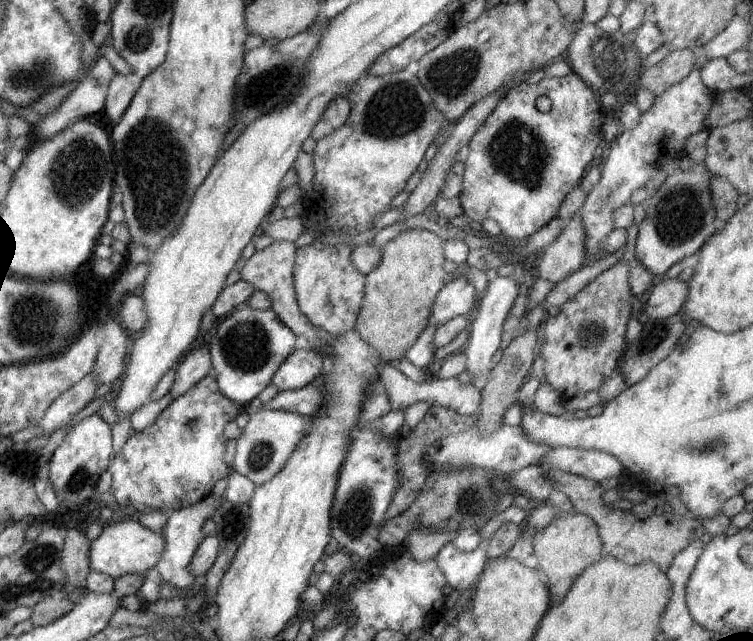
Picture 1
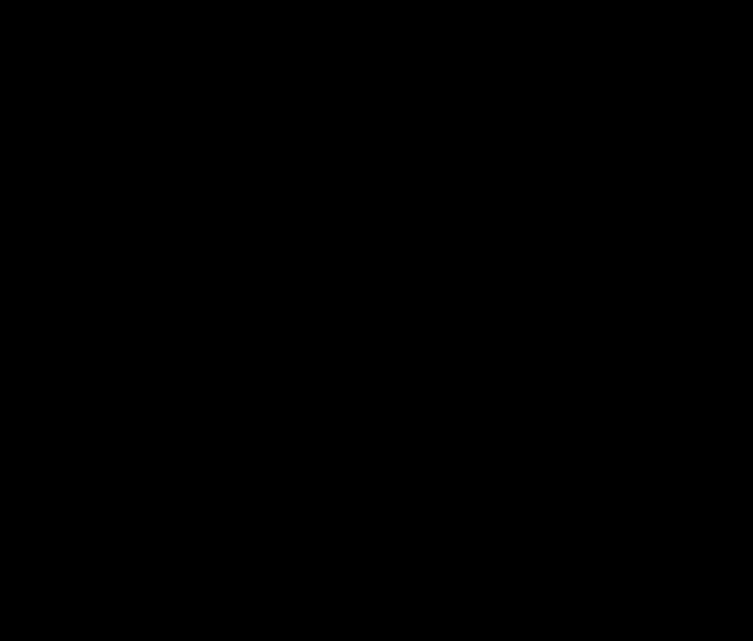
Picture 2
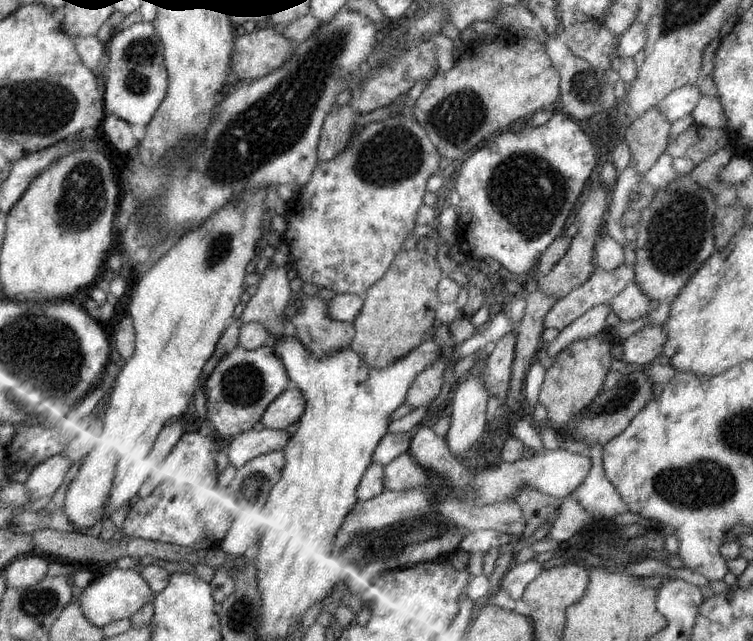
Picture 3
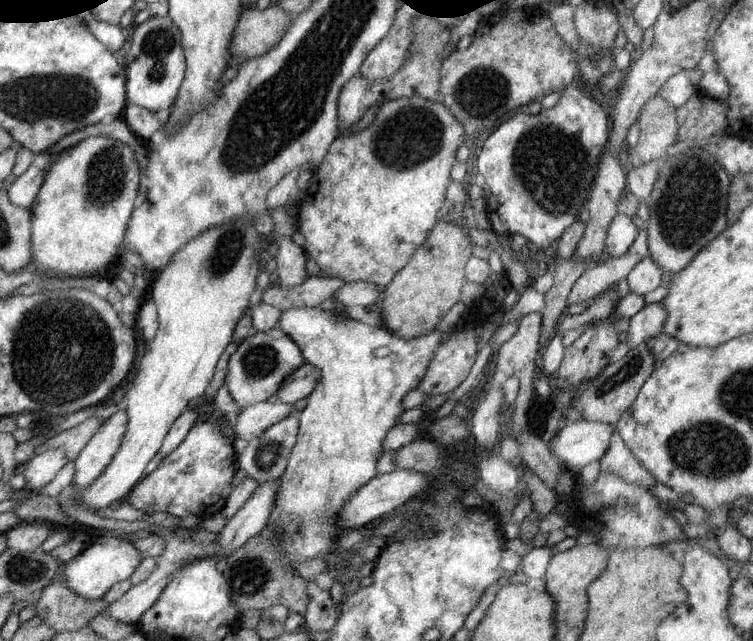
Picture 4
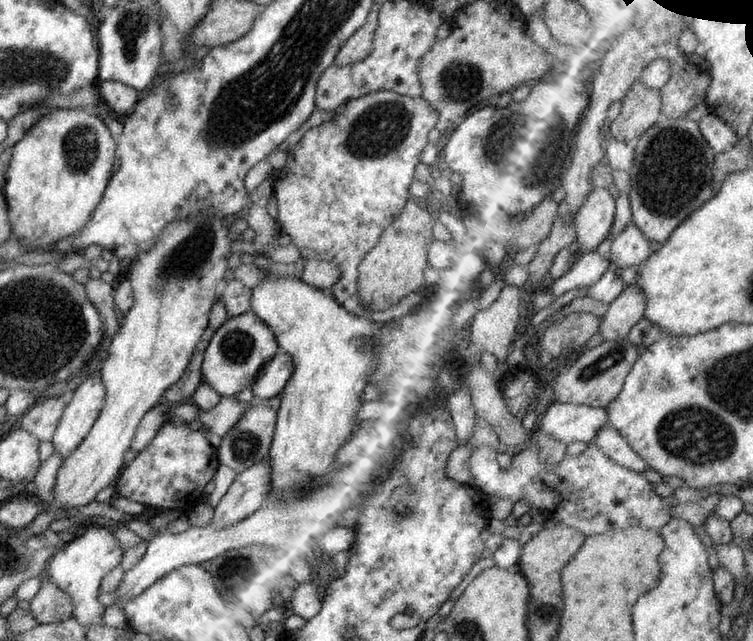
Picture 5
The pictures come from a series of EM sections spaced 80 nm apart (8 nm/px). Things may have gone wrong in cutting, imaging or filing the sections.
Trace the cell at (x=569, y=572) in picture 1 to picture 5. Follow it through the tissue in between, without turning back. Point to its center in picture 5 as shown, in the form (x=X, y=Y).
(x=544, y=557)

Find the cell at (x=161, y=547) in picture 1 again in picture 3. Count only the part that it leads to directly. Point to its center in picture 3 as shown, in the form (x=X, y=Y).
(x=116, y=594)

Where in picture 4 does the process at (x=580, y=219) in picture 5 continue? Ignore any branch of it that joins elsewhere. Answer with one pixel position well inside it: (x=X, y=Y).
(x=622, y=234)

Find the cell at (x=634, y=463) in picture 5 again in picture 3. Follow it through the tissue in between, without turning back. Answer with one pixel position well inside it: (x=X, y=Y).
(x=598, y=496)

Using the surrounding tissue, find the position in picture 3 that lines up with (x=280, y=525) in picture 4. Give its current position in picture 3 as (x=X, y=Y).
(x=274, y=565)

